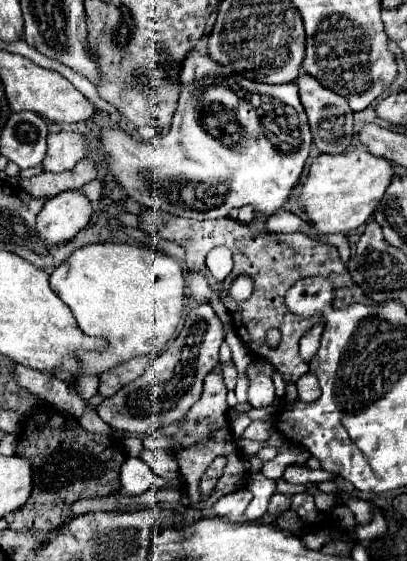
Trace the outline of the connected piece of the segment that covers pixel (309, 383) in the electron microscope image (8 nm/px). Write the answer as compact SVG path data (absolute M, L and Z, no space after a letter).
M313 374L301 376L295 384L297 384L297 392L299 392L299 398L301 398L301 400L311 402L313 398L317 398L319 386L317 386L317 378L313 378Z

